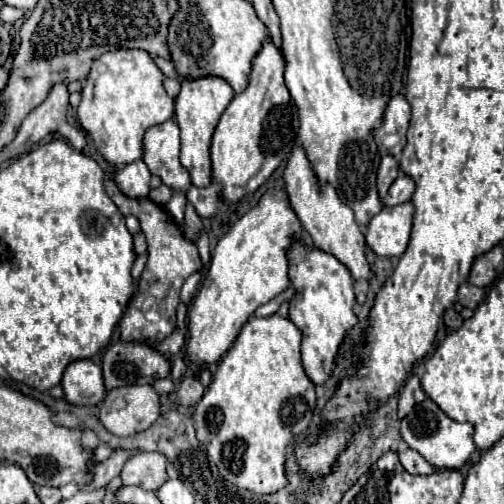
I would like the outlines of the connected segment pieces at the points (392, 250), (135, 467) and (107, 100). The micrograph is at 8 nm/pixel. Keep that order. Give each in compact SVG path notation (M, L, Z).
M411 201L397 207L383 207L367 225L365 241L369 249L377 257L401 257L409 243L413 213Z
M161 453L133 455L121 469L123 487L137 485L145 491L157 491L165 481L165 457Z
M117 49L101 55L81 89L81 103L75 119L93 139L95 149L115 167L125 167L143 157L143 135L149 127L173 117L175 101L163 89L163 73L147 51Z

